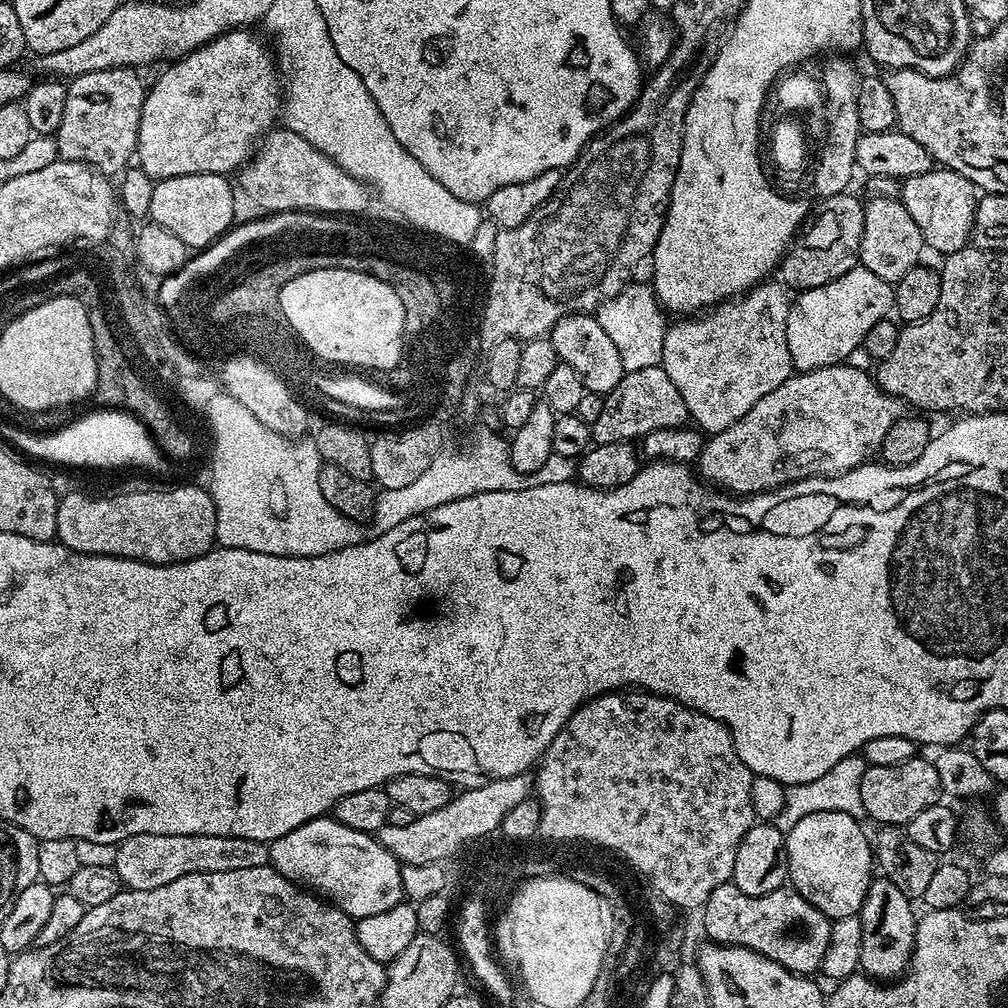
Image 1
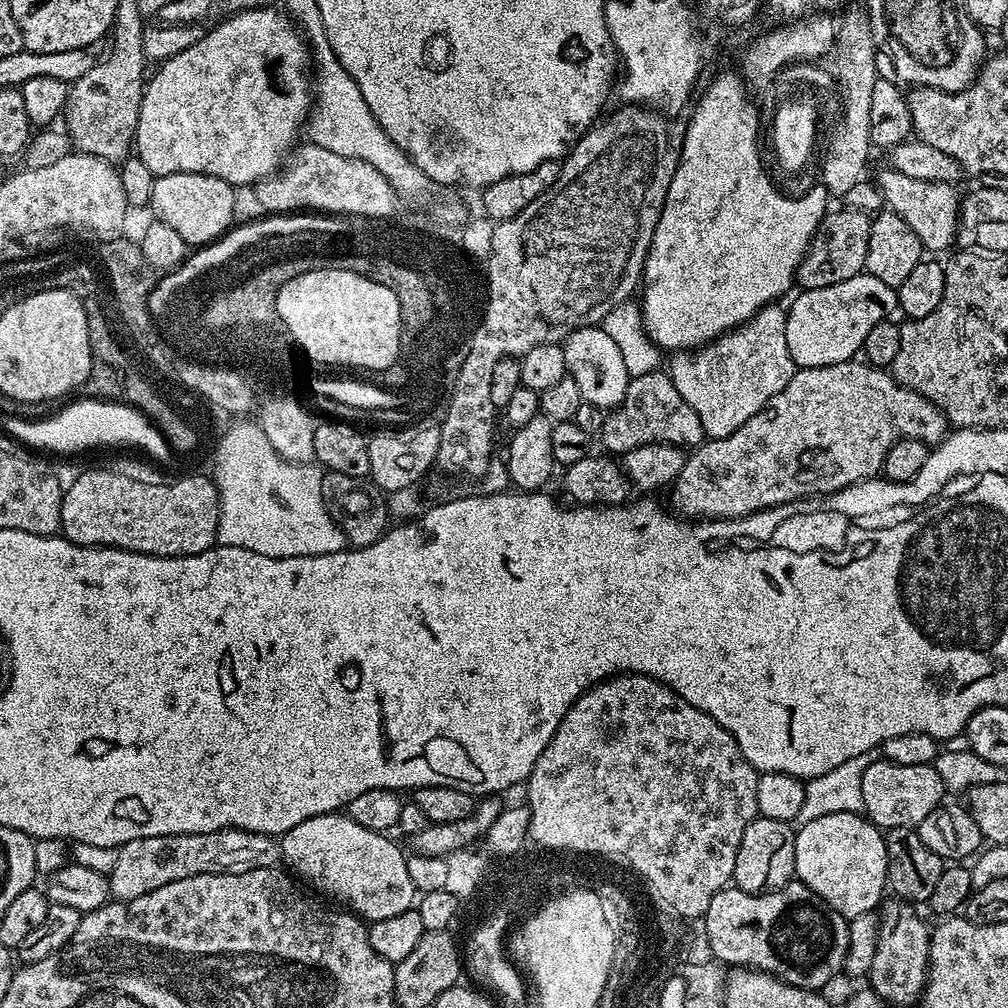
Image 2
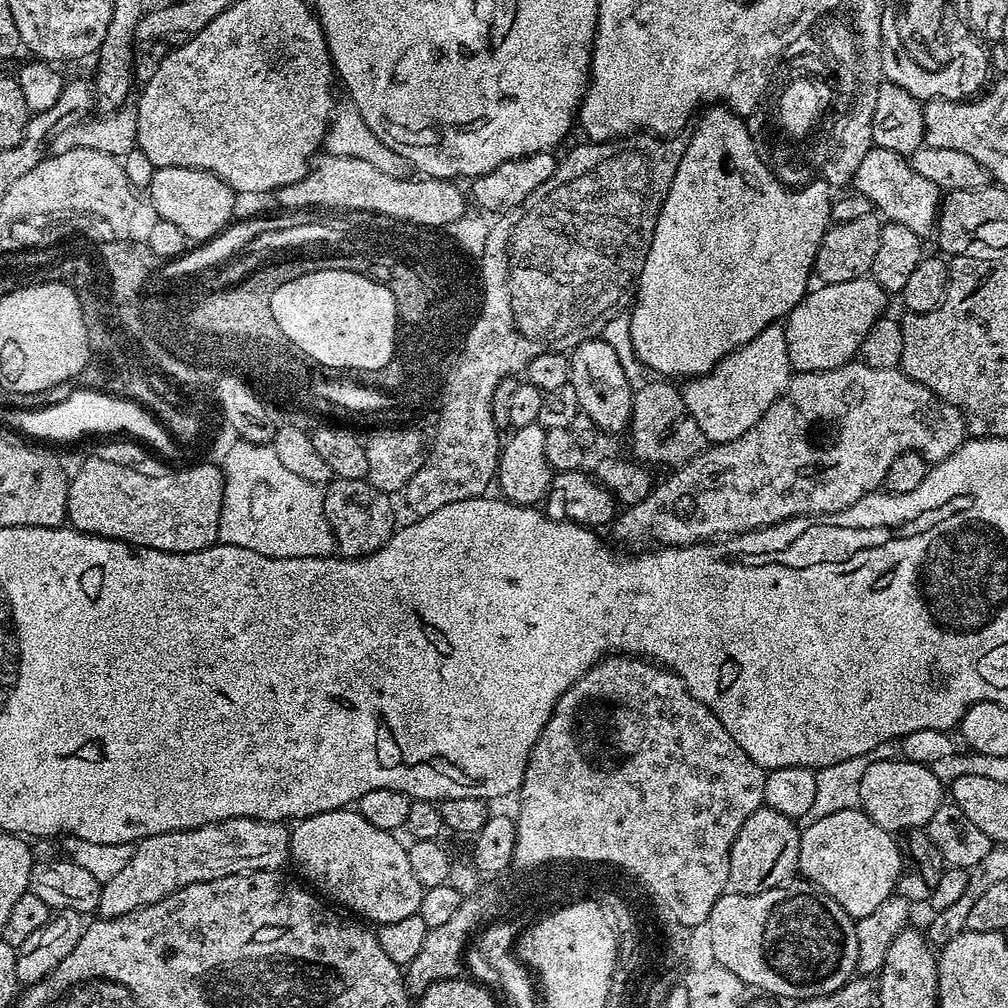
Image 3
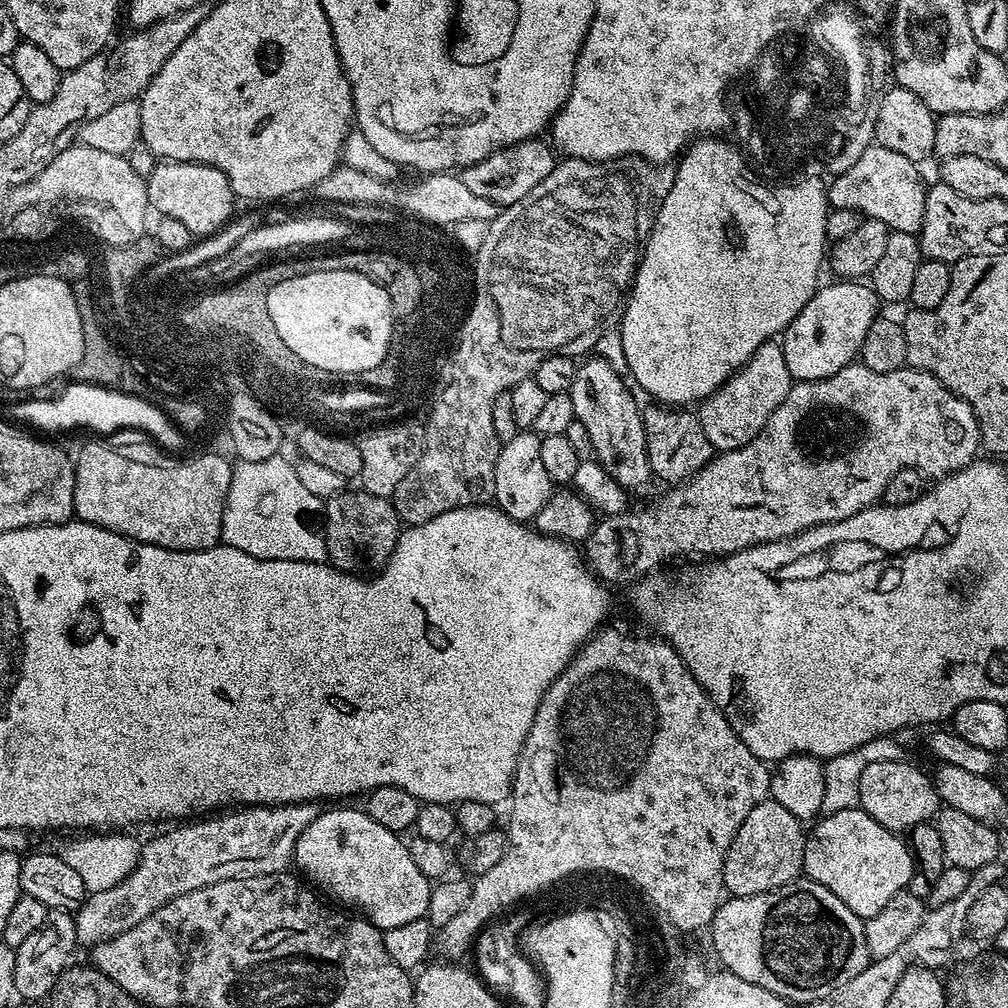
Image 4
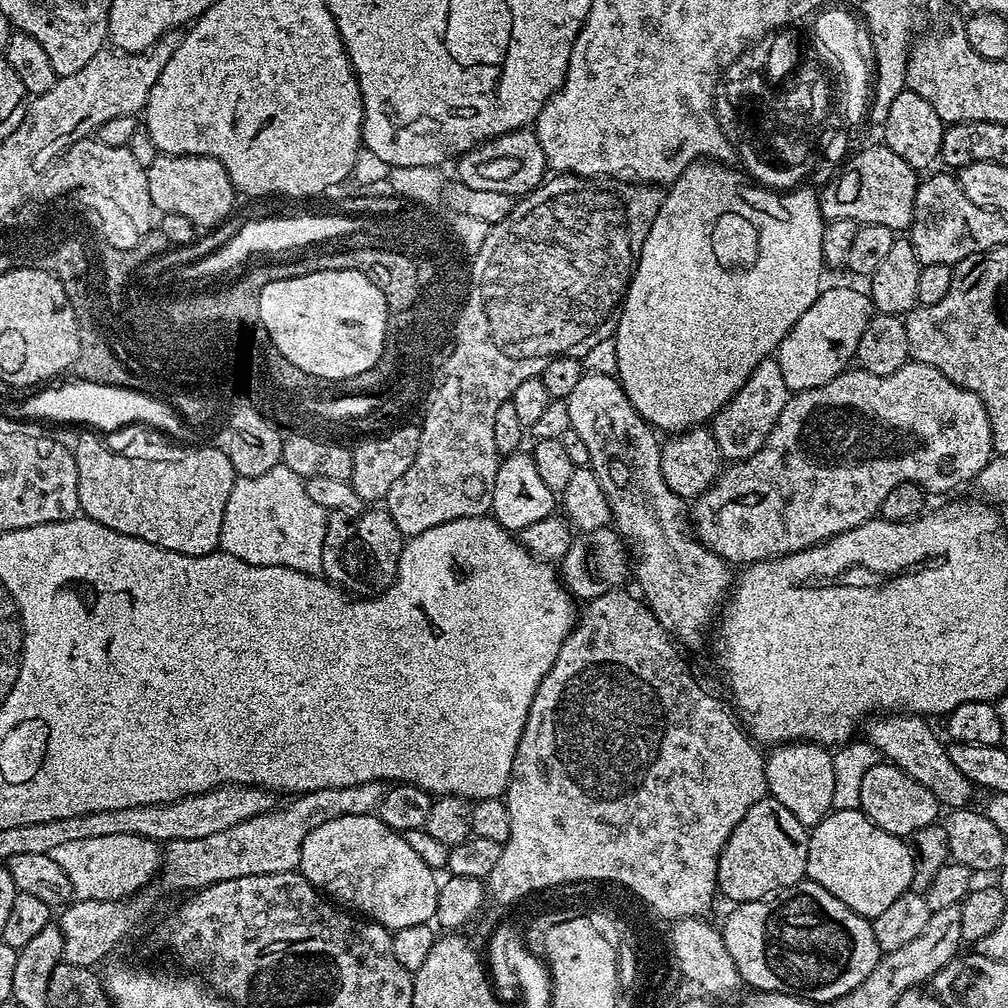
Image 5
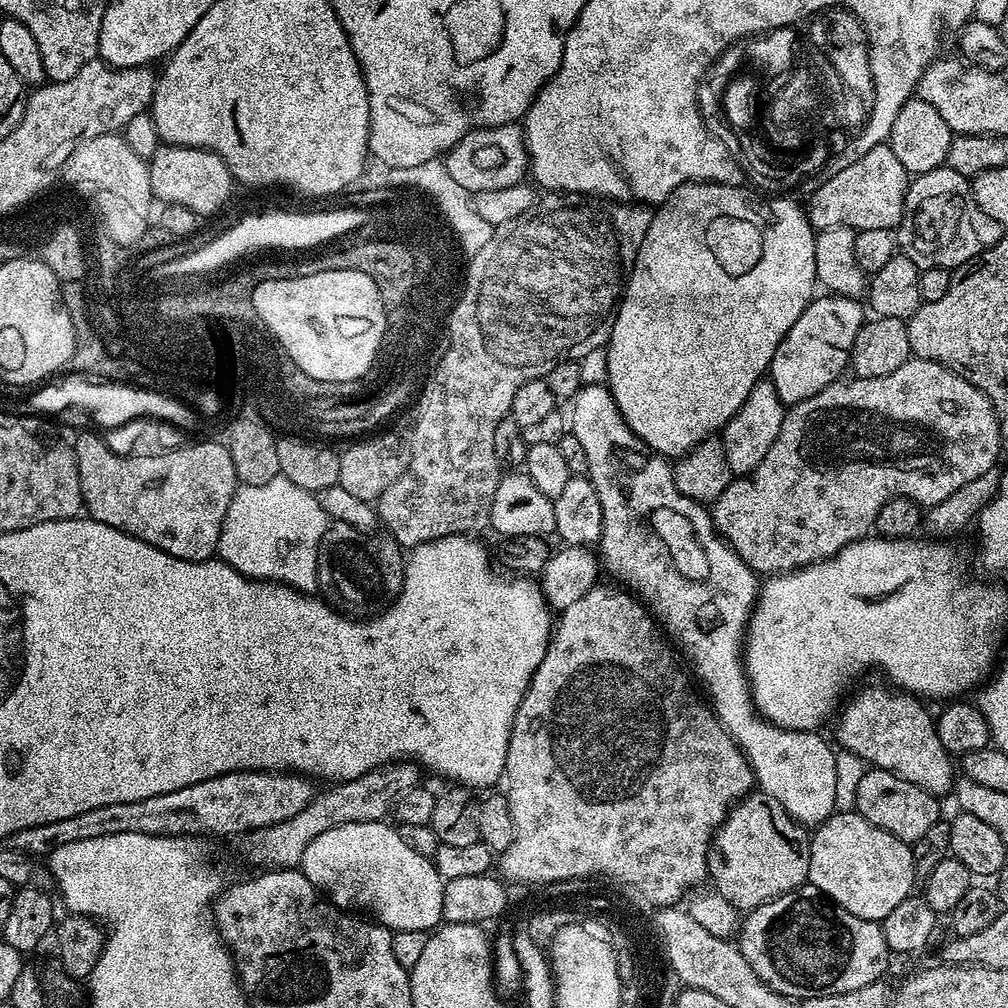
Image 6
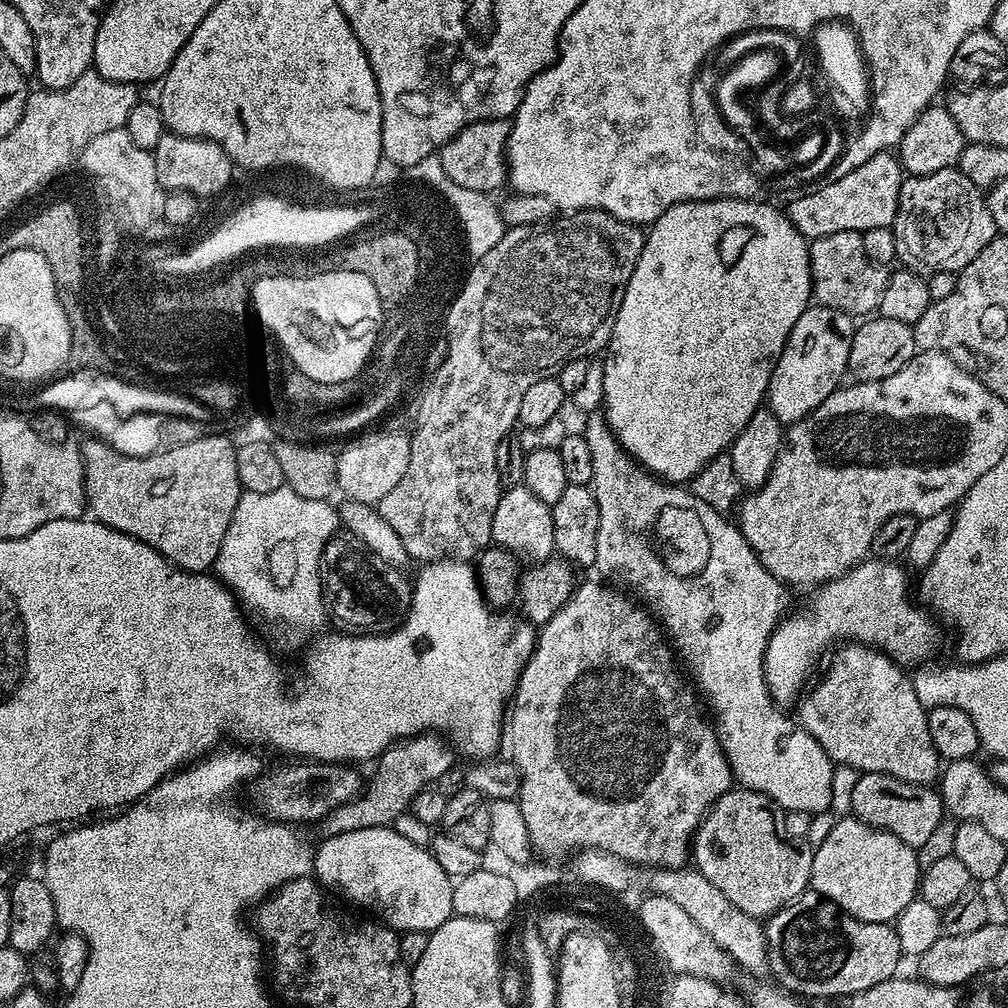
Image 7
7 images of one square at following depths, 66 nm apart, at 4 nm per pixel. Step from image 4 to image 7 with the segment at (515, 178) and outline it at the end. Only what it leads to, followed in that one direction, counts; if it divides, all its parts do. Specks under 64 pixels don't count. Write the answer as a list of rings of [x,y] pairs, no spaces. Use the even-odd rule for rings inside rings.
[[[479,120],[466,126],[450,142],[440,147],[439,158],[447,177],[464,186],[467,190],[476,190],[492,194],[495,188],[505,187],[508,178],[508,135],[512,125],[508,120]]]

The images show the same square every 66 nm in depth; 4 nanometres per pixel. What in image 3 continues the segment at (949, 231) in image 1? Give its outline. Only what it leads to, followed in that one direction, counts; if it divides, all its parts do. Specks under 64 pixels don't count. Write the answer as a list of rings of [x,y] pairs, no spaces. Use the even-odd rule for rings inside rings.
[[[872,147],[852,176],[851,187],[868,198],[885,221],[906,226],[906,230],[914,230],[914,234],[921,238],[933,235],[936,217],[940,213],[942,190],[934,186],[934,182],[922,178],[922,174],[912,168],[909,157],[899,156],[894,150]]]

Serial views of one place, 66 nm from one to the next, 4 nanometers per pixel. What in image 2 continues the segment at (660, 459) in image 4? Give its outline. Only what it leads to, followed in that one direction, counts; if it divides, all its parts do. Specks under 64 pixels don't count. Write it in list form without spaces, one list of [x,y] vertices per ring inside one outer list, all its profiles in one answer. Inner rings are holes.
[[[657,370],[629,379],[622,402],[607,413],[604,430],[599,433],[598,440],[612,454],[623,454],[643,444],[671,446],[676,440],[676,432],[682,431],[684,424],[691,425],[695,419],[694,410],[690,410],[686,398],[678,394],[671,375],[667,371]]]

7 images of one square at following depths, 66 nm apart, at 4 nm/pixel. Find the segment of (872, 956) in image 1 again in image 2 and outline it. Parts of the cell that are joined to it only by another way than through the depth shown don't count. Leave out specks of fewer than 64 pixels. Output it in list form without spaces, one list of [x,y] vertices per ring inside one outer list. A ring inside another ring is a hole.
[[[888,898],[878,912],[880,933],[874,950],[872,969],[867,974],[871,991],[876,992],[889,1006],[896,1004],[915,1005],[924,993],[928,982],[928,955],[930,954],[930,928],[909,901]]]

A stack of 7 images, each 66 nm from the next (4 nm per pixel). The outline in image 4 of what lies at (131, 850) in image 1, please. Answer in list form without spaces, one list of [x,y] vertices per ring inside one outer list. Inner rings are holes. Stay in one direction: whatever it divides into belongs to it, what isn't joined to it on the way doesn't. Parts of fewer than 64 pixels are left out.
[[[316,802],[240,806],[211,818],[169,827],[172,828],[169,832],[154,837],[148,845],[145,843],[141,847],[134,870],[122,878],[118,886],[91,893],[75,909],[77,945],[95,946],[114,938],[130,930],[130,926],[138,926],[142,918],[150,918],[150,914],[166,906],[166,902],[202,890],[202,886],[285,871],[289,867],[287,864],[293,863],[302,830],[306,830],[321,811],[321,805]]]

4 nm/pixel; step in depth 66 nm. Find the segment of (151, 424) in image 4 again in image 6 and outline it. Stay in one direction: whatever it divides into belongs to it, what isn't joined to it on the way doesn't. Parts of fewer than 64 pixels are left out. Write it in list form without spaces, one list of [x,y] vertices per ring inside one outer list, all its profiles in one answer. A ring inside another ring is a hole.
[[[71,375],[65,380],[56,378],[37,387],[33,391],[37,392],[28,400],[27,411],[32,414],[48,414],[44,412],[68,412],[71,408],[77,408],[80,412],[89,412],[89,417],[93,421],[103,420],[105,424],[117,424],[120,421],[129,420],[129,417],[135,418],[141,414],[168,417],[168,420],[176,421],[177,424],[198,424],[197,413],[183,400],[175,400],[173,396],[164,396],[160,392],[150,391],[149,388],[134,388],[130,384],[97,382],[92,378]]]

